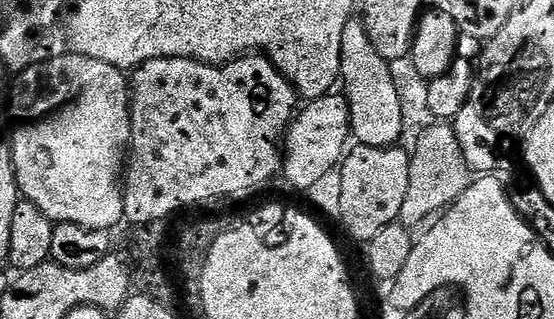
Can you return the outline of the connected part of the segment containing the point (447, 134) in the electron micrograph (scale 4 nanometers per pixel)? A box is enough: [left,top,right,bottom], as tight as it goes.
[399,123,474,227]

